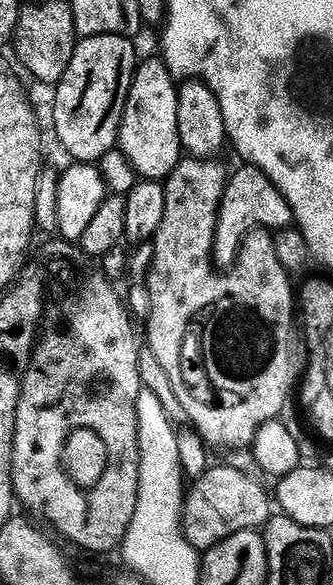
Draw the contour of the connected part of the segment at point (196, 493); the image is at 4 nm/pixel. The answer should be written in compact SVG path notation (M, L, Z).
M213 465L201 479L192 484L193 488L191 486L188 488L187 494L184 496L183 532L186 541L194 550L200 553L210 551L212 547L219 545L219 541L223 541L235 533L256 531L264 528L270 522L270 496L269 499L265 496L264 489L256 483L255 479L252 474L241 472L239 469L229 468L226 465L219 465L219 467Z

